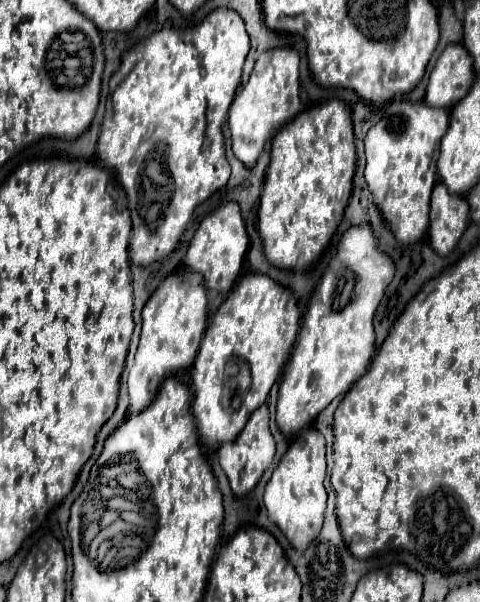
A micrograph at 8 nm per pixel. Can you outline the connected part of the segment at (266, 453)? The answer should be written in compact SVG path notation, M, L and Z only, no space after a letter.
M267 403L261 405L247 421L247 425L243 427L241 435L237 435L237 439L227 441L219 447L219 463L225 471L225 475L229 477L231 489L237 497L245 495L247 491L251 491L257 481L261 479L263 471L269 467L269 463L273 461L275 455L275 439L269 431L269 419L267 419Z

